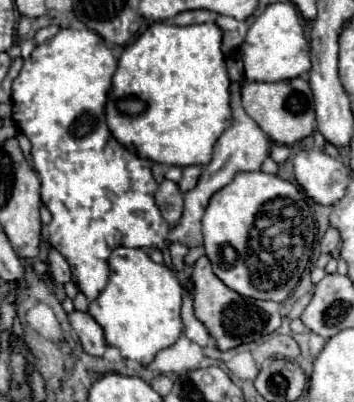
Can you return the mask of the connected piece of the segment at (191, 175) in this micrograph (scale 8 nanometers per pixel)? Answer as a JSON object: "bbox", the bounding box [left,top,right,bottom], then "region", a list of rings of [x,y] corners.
{"bbox":[169,83,269,249],"region":[[[233,83],[231,85],[231,111],[233,111],[233,125],[219,137],[217,145],[215,145],[215,151],[213,151],[213,159],[209,165],[203,167],[203,173],[201,173],[201,167],[197,165],[191,165],[191,167],[185,167],[183,169],[183,179],[179,181],[179,189],[185,193],[185,209],[183,209],[183,215],[179,219],[179,223],[171,229],[169,233],[169,241],[173,243],[181,243],[189,249],[193,247],[201,247],[203,245],[203,237],[201,237],[201,217],[205,213],[205,207],[211,199],[211,195],[225,187],[229,181],[233,181],[233,177],[237,173],[243,173],[243,171],[259,171],[261,169],[261,163],[267,159],[269,155],[269,137],[261,131],[261,127],[245,113],[243,105],[241,105],[241,83]]]}

